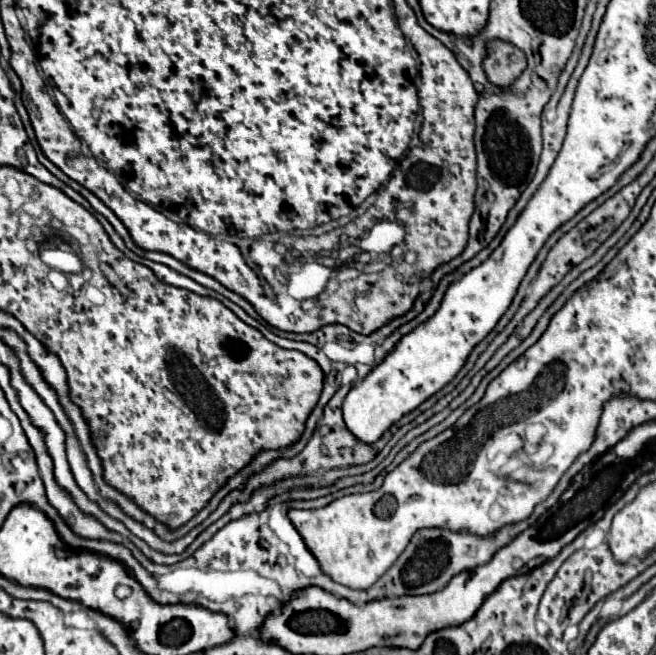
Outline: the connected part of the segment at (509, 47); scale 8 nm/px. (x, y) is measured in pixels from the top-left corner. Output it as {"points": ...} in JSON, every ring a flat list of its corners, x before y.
{"points":[[503,40,487,42,487,56,483,60,483,70,491,84,507,88,525,70,525,66,527,66,525,54,517,46]]}

